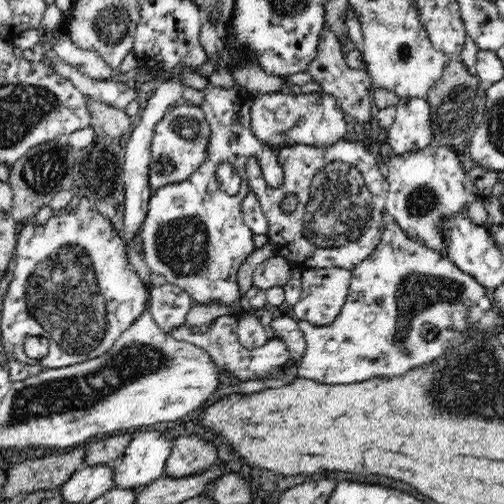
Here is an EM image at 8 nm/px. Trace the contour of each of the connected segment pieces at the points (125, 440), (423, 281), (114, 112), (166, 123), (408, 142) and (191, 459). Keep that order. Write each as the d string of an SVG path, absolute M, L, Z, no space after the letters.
M122 432L104 436L98 442L88 443L84 449L83 466L113 467L115 460L124 452L132 437L130 432Z
M387 217L386 224L383 228L381 241L379 245L370 253L368 258L365 258L355 269L351 270L352 278L350 283L350 290L346 302L342 305L340 314L337 314L334 322L326 326L316 326L306 322L305 320L297 320L298 327L303 332L306 339L306 348L304 351L304 358L300 362L298 368L298 377L309 379L312 381L322 382L323 384L353 384L356 382L368 381L372 378L400 378L404 374L408 374L410 370L416 370L420 366L438 362L440 358L444 358L446 354L450 354L452 349L457 346L463 345L470 337L476 335L494 335L498 336L500 326L503 325L501 314L496 311L491 302L490 292L486 290L474 277L464 273L460 270L450 259L442 254L432 251L408 238L396 221Z
M89 96L86 97L86 102L93 123L100 123L105 132L104 135L111 137L114 142L132 128L132 120L126 115L125 109L110 106Z
M192 103L172 106L155 126L152 137L149 168L150 191L154 194L160 187L186 182L196 173L209 155L211 126L201 107Z
M400 97L386 142L394 155L416 152L433 144L430 105L426 98Z
M180 436L172 440L172 450L164 466L164 475L173 479L208 471L216 460L216 446L198 436Z

